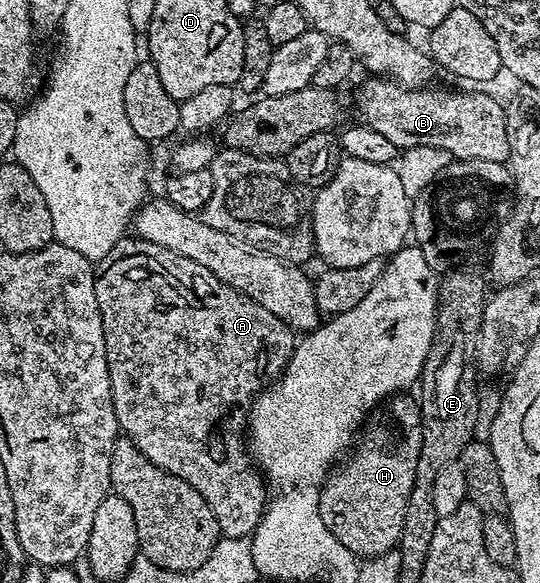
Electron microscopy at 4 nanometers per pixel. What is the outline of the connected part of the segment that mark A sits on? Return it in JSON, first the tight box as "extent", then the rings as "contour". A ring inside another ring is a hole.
{"extent":[93,246,290,540],"contour":[[[157,246],[157,260],[153,260],[153,256],[137,256],[137,260],[133,260],[133,256],[129,256],[129,252],[125,252],[125,256],[121,256],[121,268],[117,268],[117,264],[109,264],[106,256],[99,261],[99,267],[105,271],[105,276],[94,275],[93,281],[95,288],[105,288],[105,292],[95,292],[95,302],[99,302],[99,314],[103,322],[103,338],[107,350],[107,362],[111,369],[109,377],[111,378],[111,394],[118,429],[147,459],[155,462],[155,466],[167,470],[167,474],[175,474],[175,478],[183,478],[183,482],[187,482],[187,486],[195,486],[195,490],[199,490],[199,494],[203,494],[203,502],[207,502],[207,506],[211,506],[211,514],[215,514],[217,530],[222,537],[231,540],[252,537],[267,507],[267,495],[265,496],[267,481],[251,459],[251,453],[247,447],[247,421],[251,415],[254,400],[266,388],[280,380],[281,373],[289,365],[290,353],[276,348],[276,344],[277,340],[281,344],[287,343],[290,333],[283,330],[281,321],[273,319],[271,310],[263,310],[263,306],[259,306],[259,302],[247,298],[227,282],[213,276],[211,270],[199,266],[199,262],[191,262],[191,258],[183,258],[183,254],[175,254],[163,246]],[[205,276],[213,276],[213,284],[201,284],[201,280],[205,280]]]}

